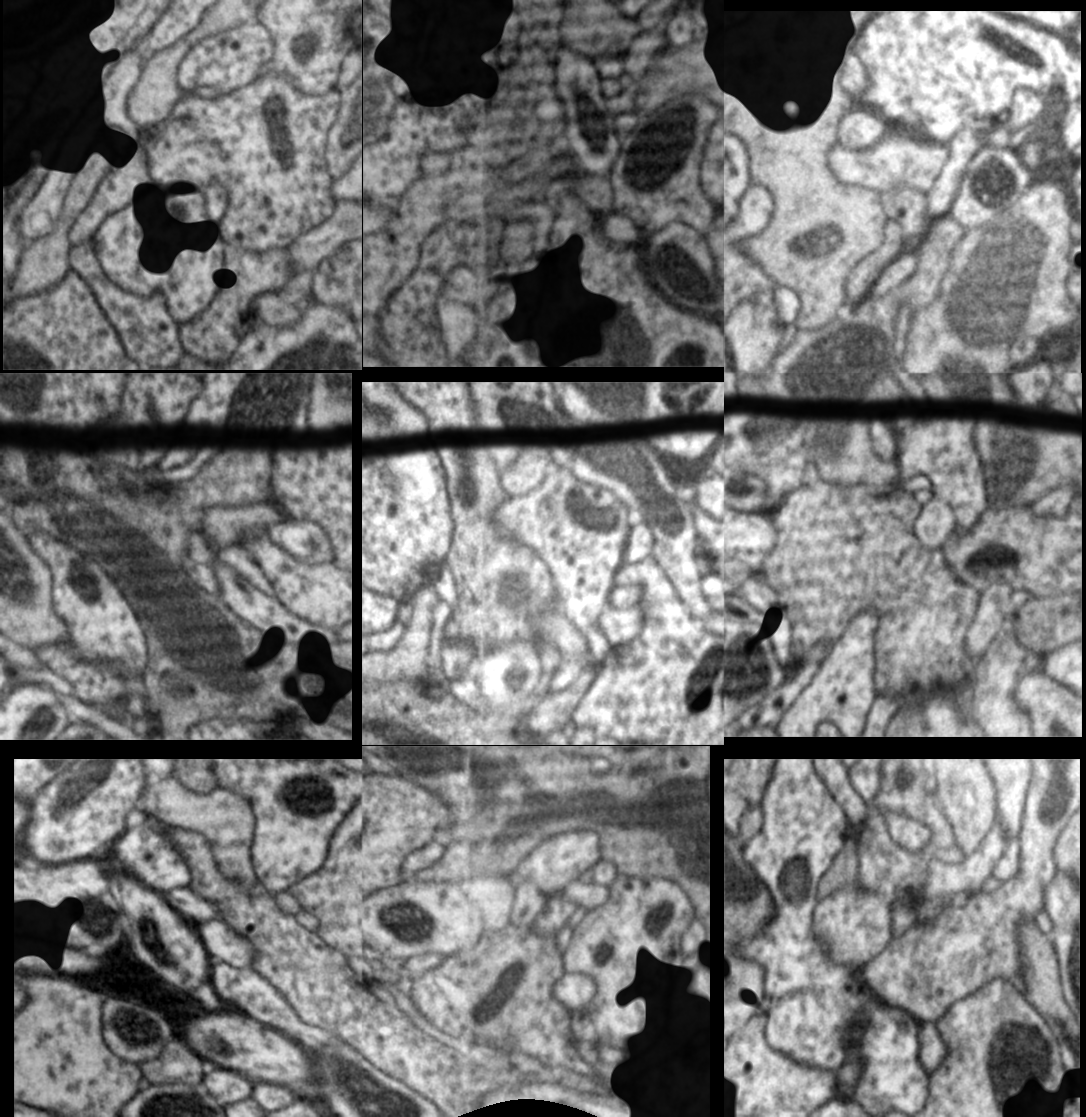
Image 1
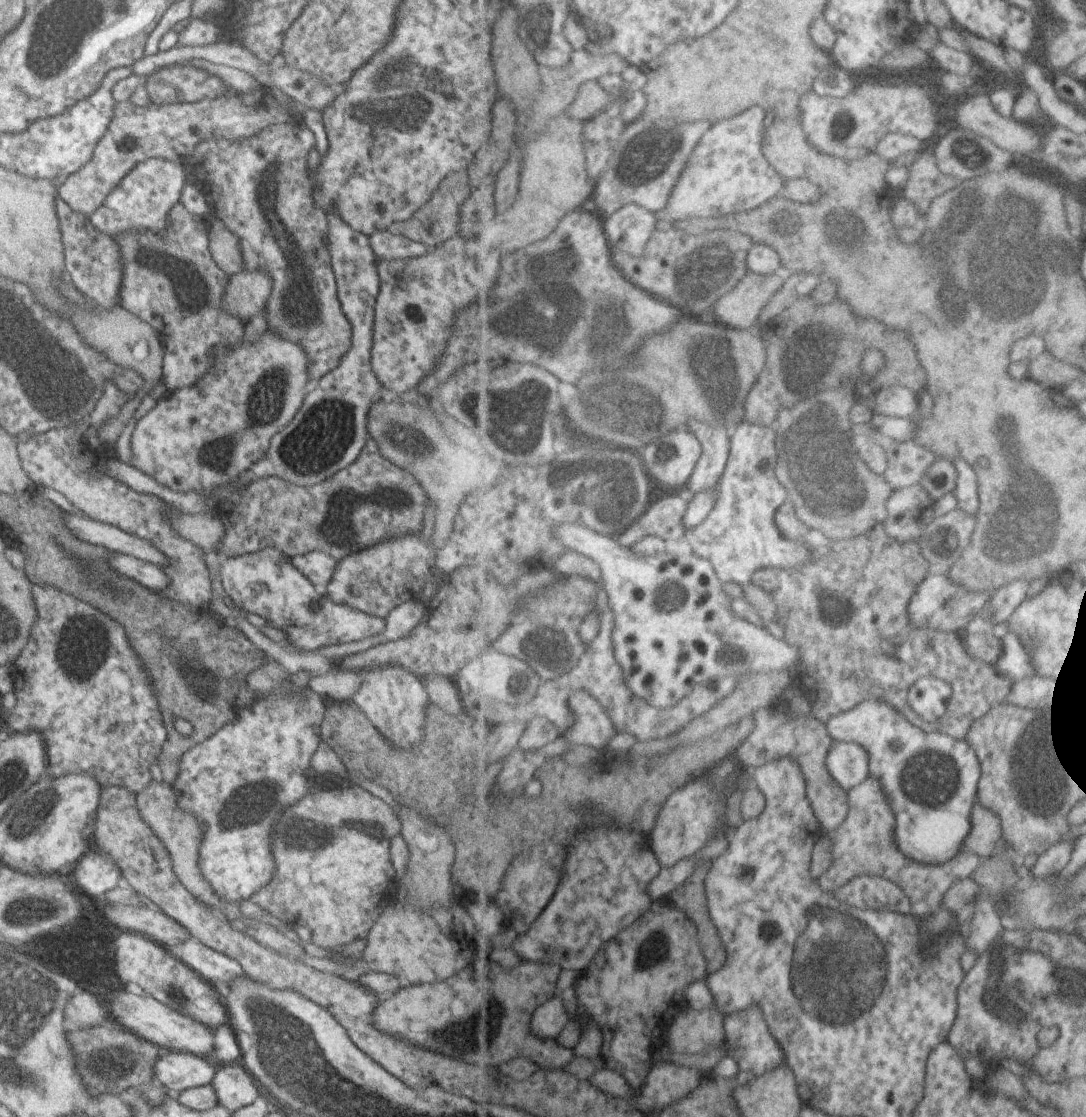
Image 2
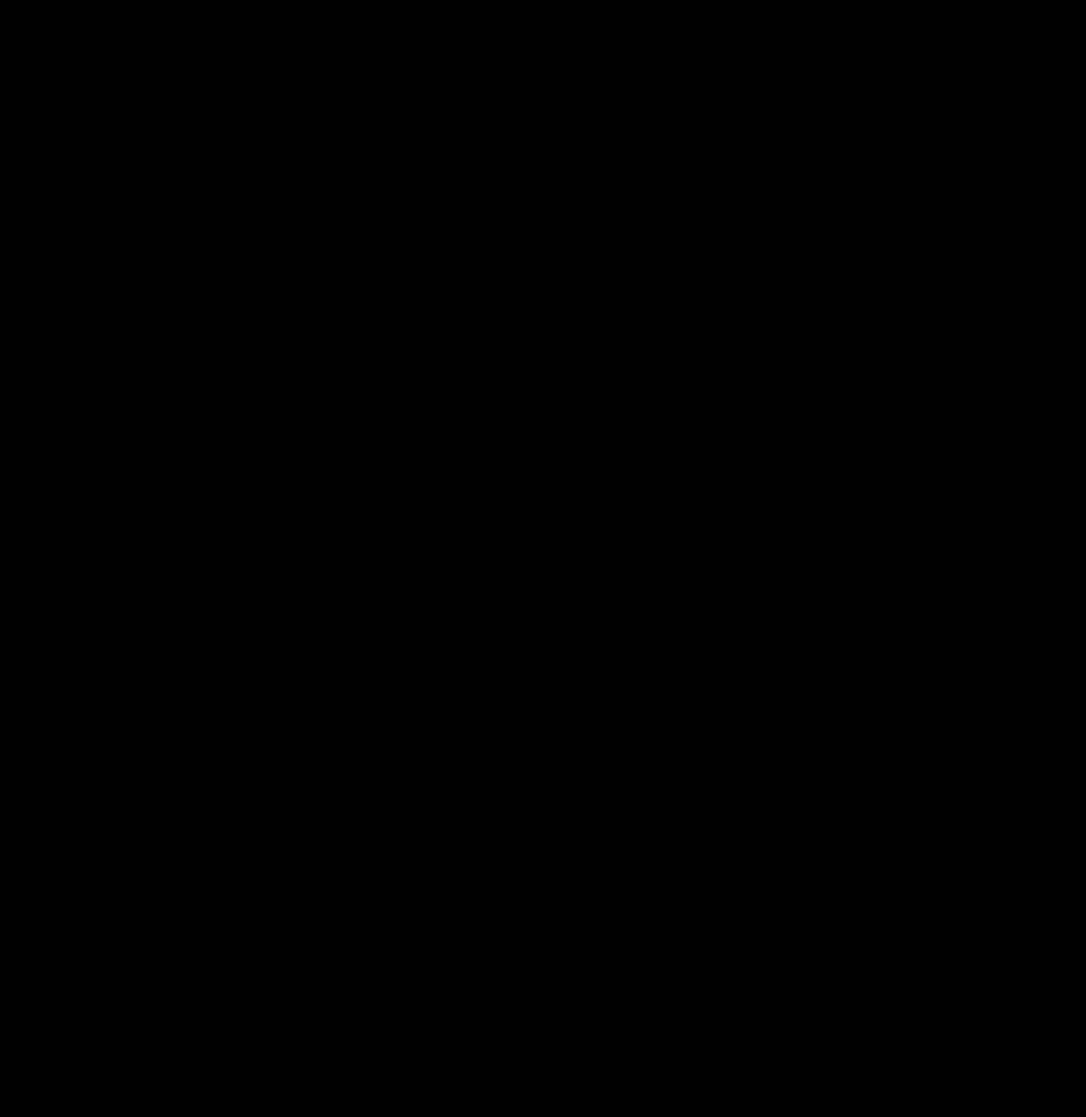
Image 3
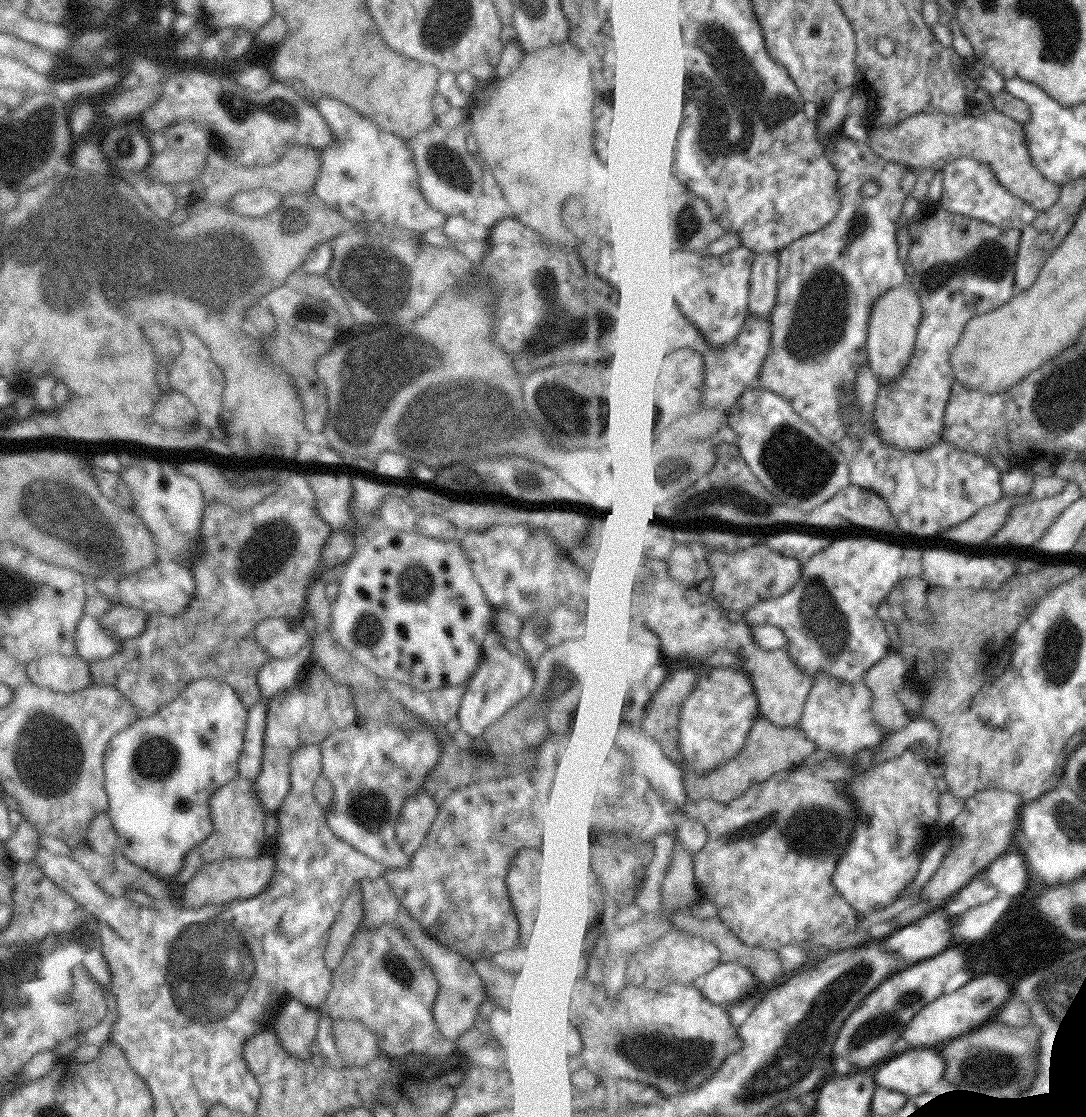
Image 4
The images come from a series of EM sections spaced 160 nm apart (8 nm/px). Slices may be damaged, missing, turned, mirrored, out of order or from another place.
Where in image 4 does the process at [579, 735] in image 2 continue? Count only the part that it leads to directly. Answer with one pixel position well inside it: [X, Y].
[500, 681]

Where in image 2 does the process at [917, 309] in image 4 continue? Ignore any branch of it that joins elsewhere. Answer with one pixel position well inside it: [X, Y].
[246, 293]

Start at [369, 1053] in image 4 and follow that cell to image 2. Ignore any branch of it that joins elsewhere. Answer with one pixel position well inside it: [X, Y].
[691, 1032]

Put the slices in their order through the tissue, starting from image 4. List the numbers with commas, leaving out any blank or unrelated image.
4, 2, 1

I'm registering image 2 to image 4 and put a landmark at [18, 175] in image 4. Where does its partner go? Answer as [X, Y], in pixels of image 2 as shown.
[1056, 173]

